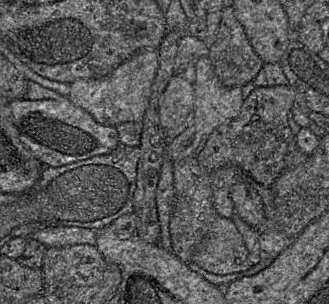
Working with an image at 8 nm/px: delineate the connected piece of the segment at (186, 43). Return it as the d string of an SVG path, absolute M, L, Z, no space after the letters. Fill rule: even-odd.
M184 33L179 41L174 73L194 85L196 63L199 58L208 56L209 47L205 41Z

